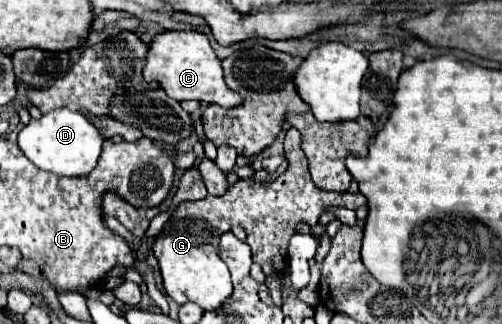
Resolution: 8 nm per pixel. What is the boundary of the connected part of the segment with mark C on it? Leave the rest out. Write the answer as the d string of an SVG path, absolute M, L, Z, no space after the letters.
M167 30L157 34L149 44L143 78L147 82L157 82L167 92L167 96L177 102L199 100L219 104L223 108L235 108L241 104L241 96L231 92L223 80L221 60L215 56L209 38L197 30Z

